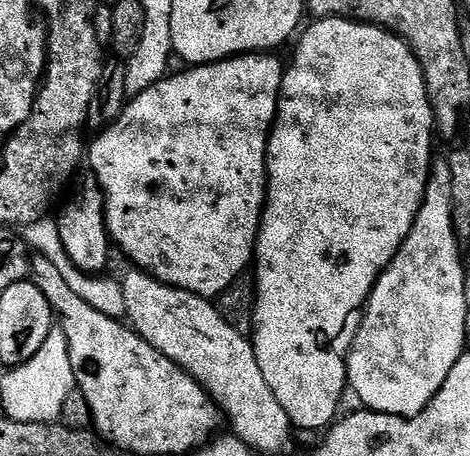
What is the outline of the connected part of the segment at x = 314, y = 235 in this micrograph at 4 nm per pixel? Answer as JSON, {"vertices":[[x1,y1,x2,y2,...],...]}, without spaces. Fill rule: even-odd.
{"vertices":[[317,19,309,28,307,27,300,32,295,43,294,55,284,68,281,77,281,96,277,99,277,117,273,130,269,132,269,148,265,158,269,185,265,193,265,209,261,213,261,227,257,231,255,252,257,304,253,314,251,342,255,357,259,361,259,369,263,372,271,393,275,393,275,401,283,405,283,413,287,413,290,424,296,430,298,427,301,431,321,433,338,418,337,410,341,407,341,394,346,394,347,391,349,374,345,368,345,360,349,358,349,347,353,343,353,336,349,333,341,334,344,333,349,318,353,314,356,316,364,308,374,285,377,284,377,278,388,269,395,253,399,253,423,205,431,168,435,162,433,156,435,120,419,61,413,56,413,50,398,35,381,27,375,27,372,23,358,23,356,19]]}

